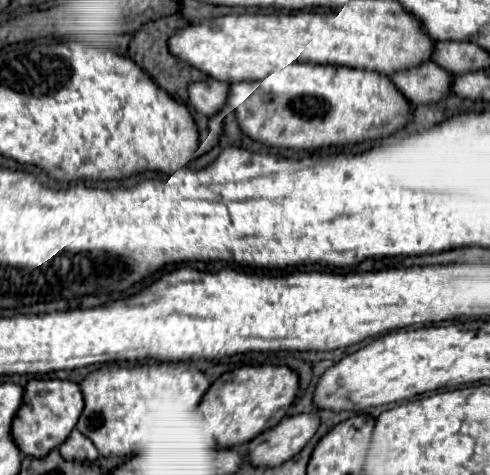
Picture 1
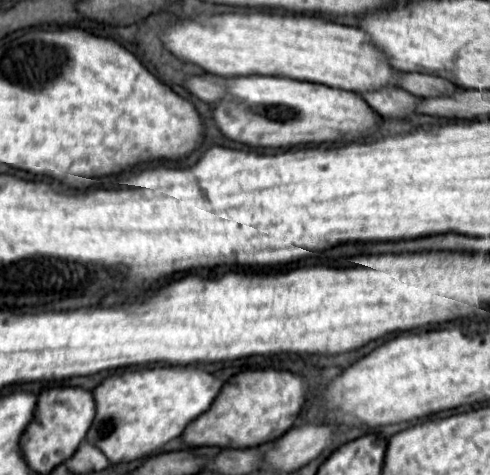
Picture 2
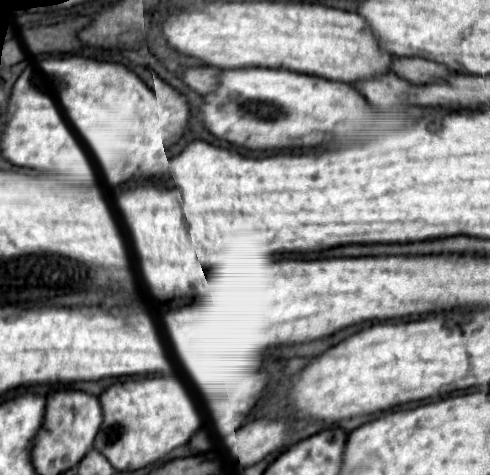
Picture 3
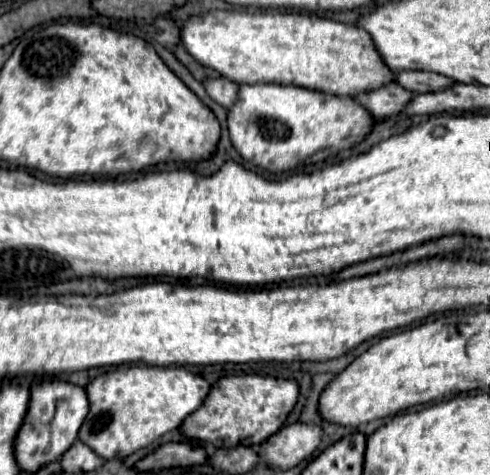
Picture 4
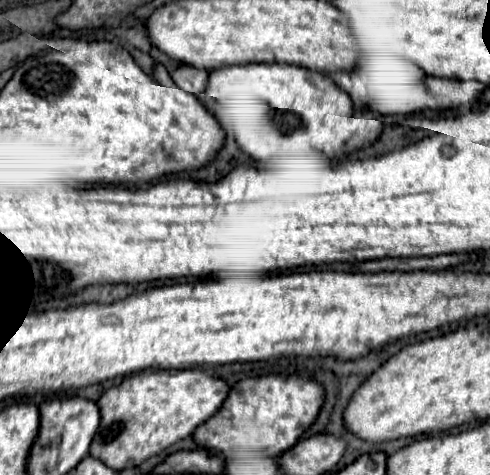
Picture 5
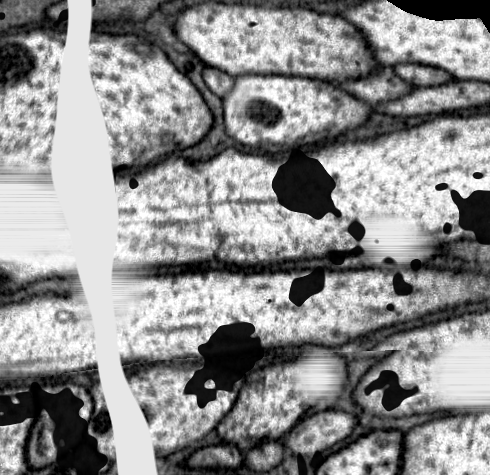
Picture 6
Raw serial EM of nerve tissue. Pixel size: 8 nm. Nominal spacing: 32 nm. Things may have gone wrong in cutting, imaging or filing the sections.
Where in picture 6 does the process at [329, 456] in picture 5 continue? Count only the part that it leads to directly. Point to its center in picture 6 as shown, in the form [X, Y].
[308, 437]

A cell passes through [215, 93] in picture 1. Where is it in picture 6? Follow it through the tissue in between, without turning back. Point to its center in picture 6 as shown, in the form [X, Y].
[221, 84]

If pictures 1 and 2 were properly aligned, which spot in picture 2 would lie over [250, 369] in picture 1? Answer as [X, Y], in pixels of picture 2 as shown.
[253, 374]

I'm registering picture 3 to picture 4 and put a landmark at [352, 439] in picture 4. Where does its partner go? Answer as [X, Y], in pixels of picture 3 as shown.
[332, 433]

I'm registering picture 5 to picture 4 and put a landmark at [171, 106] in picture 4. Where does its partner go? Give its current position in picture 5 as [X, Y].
[175, 117]

